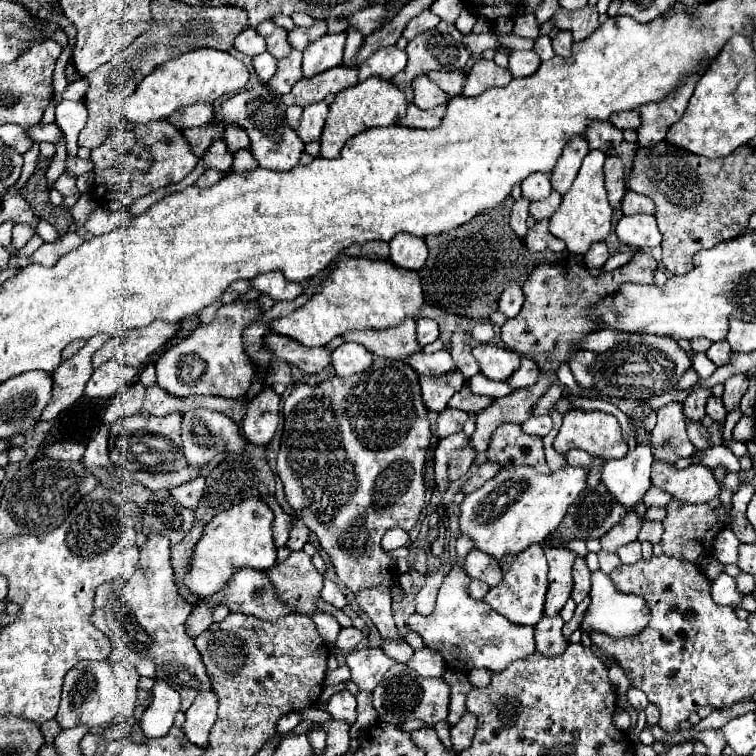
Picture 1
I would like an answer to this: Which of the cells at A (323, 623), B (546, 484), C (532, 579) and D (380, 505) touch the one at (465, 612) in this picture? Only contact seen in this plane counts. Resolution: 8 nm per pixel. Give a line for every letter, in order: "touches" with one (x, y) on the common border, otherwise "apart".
A: apart
B: touches (469, 538)
C: touches (504, 616)
D: apart

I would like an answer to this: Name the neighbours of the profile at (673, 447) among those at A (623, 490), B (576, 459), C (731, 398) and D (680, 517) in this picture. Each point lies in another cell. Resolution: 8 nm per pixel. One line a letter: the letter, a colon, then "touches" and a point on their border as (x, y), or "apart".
A: touches (651, 452)
B: apart
C: apart
D: apart

